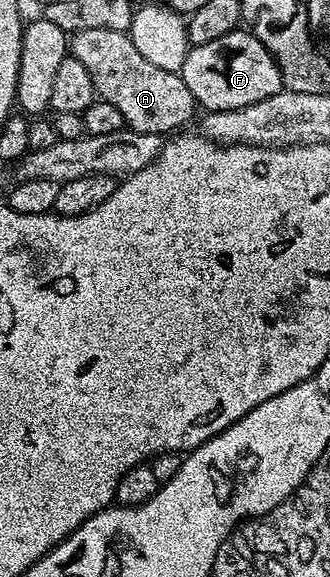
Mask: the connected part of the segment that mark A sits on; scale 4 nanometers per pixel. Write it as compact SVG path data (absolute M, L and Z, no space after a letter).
M105 29L78 31L70 37L70 56L86 66L90 79L94 79L97 98L114 103L114 107L122 111L122 119L131 132L168 135L184 127L179 125L186 124L192 112L197 112L196 100L190 95L190 87L186 87L183 77L150 63L128 33Z

